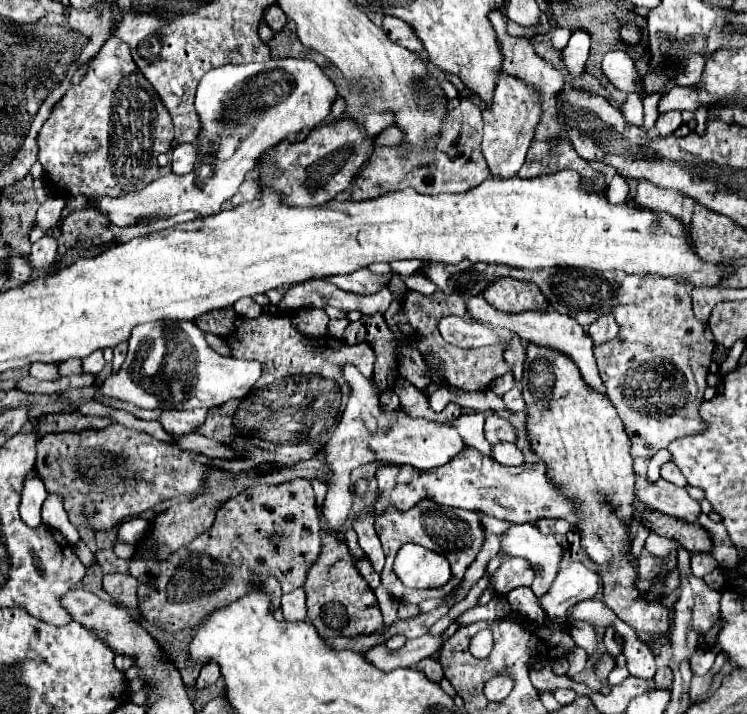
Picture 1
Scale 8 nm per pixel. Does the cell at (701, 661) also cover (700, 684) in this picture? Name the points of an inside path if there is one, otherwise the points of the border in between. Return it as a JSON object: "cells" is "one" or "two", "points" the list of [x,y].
{"cells":"two","points":[[694,676],[705,676],[713,668],[717,655],[715,651]]}

